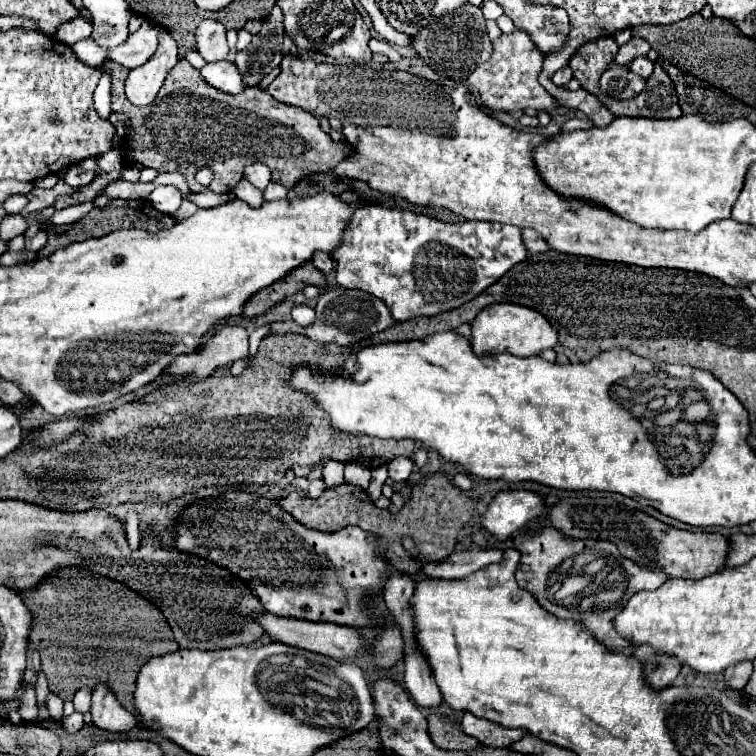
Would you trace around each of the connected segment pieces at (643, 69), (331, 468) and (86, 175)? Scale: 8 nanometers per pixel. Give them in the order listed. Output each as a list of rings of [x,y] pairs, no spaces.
[[[640,58],[640,60],[634,60],[634,62],[630,64],[630,70],[632,70],[634,74],[642,76],[642,78],[648,78],[650,72],[652,72],[652,68],[654,68],[654,64],[652,64],[648,58]]]
[[[329,460],[324,464],[324,482],[328,488],[344,483],[344,467],[344,463],[334,460]]]
[[[72,166],[72,168],[68,168],[68,174],[64,180],[72,188],[82,188],[94,180],[94,172],[84,172],[80,166]]]

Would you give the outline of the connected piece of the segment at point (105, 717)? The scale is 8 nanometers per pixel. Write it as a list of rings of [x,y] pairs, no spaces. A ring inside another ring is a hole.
[[[96,684],[92,690],[92,724],[110,732],[126,732],[136,726],[134,716],[118,702],[108,684]]]

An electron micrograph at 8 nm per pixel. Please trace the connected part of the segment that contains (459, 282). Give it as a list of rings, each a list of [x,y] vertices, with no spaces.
[[[382,206],[358,208],[346,224],[340,244],[330,254],[332,260],[338,264],[336,282],[344,288],[358,288],[384,300],[398,322],[418,316],[436,316],[460,308],[462,304],[474,300],[496,280],[500,280],[514,264],[526,260],[526,248],[520,238],[520,228],[516,226],[496,222],[444,224],[424,214],[390,210]]]

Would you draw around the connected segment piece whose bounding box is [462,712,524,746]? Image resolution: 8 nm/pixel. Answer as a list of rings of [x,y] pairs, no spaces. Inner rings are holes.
[[[464,712],[462,728],[468,736],[474,736],[478,742],[492,744],[492,746],[512,746],[524,736],[524,730],[504,728],[492,720],[472,716],[472,712]]]

